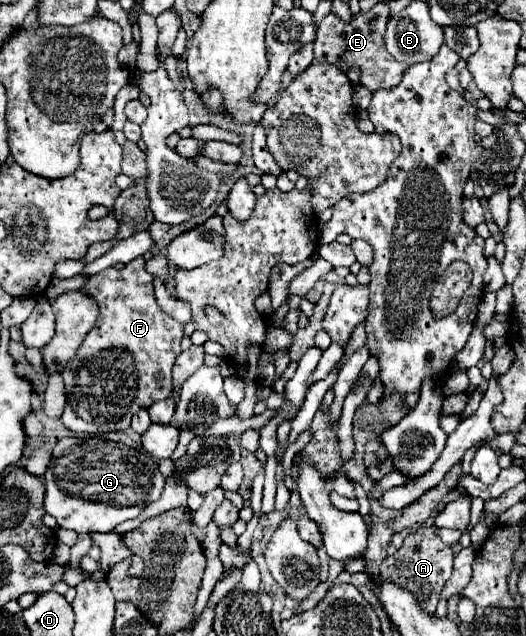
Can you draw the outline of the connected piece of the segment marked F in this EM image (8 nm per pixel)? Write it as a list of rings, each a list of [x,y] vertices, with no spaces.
[[[143,258],[131,260],[121,270],[113,266],[101,270],[99,274],[89,278],[83,290],[97,300],[101,314],[95,328],[85,336],[83,344],[79,346],[75,358],[67,362],[67,366],[61,372],[65,380],[65,392],[67,392],[67,406],[61,420],[69,430],[75,430],[75,432],[101,434],[111,430],[125,430],[131,422],[129,418],[135,412],[139,412],[141,408],[149,408],[155,400],[163,400],[171,396],[171,390],[173,390],[171,368],[175,358],[181,352],[183,324],[167,316],[157,306],[157,300],[153,294],[153,276],[145,270]]]

